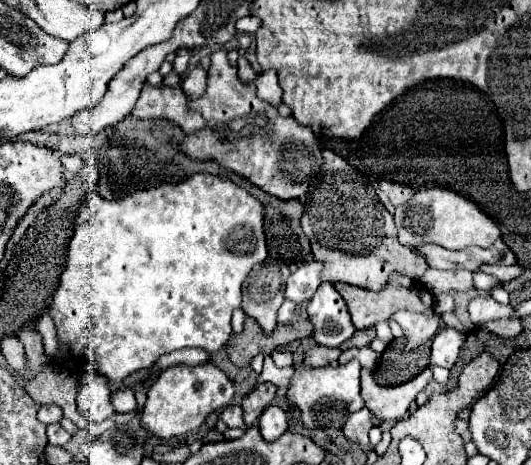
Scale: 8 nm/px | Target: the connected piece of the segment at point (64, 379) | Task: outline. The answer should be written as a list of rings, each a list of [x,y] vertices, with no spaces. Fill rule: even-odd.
[[[45,367],[39,377],[27,381],[27,393],[33,397],[35,403],[57,403],[63,409],[63,415],[71,419],[81,431],[89,427],[89,421],[77,411],[75,397],[77,397],[77,379],[67,371],[57,371],[55,367]]]

